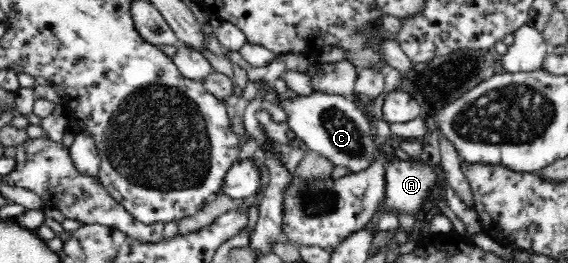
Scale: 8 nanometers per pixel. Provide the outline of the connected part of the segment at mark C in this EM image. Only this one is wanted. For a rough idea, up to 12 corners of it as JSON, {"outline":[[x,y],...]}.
{"outline":[[349,97],[279,99],[297,138],[334,167],[376,161],[372,122]]}

